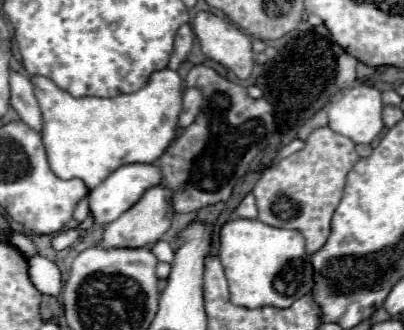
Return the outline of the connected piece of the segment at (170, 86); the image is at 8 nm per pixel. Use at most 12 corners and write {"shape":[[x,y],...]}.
{"shape":[[182,79],[72,97],[30,81],[60,179],[94,189],[158,161],[176,137]]}

